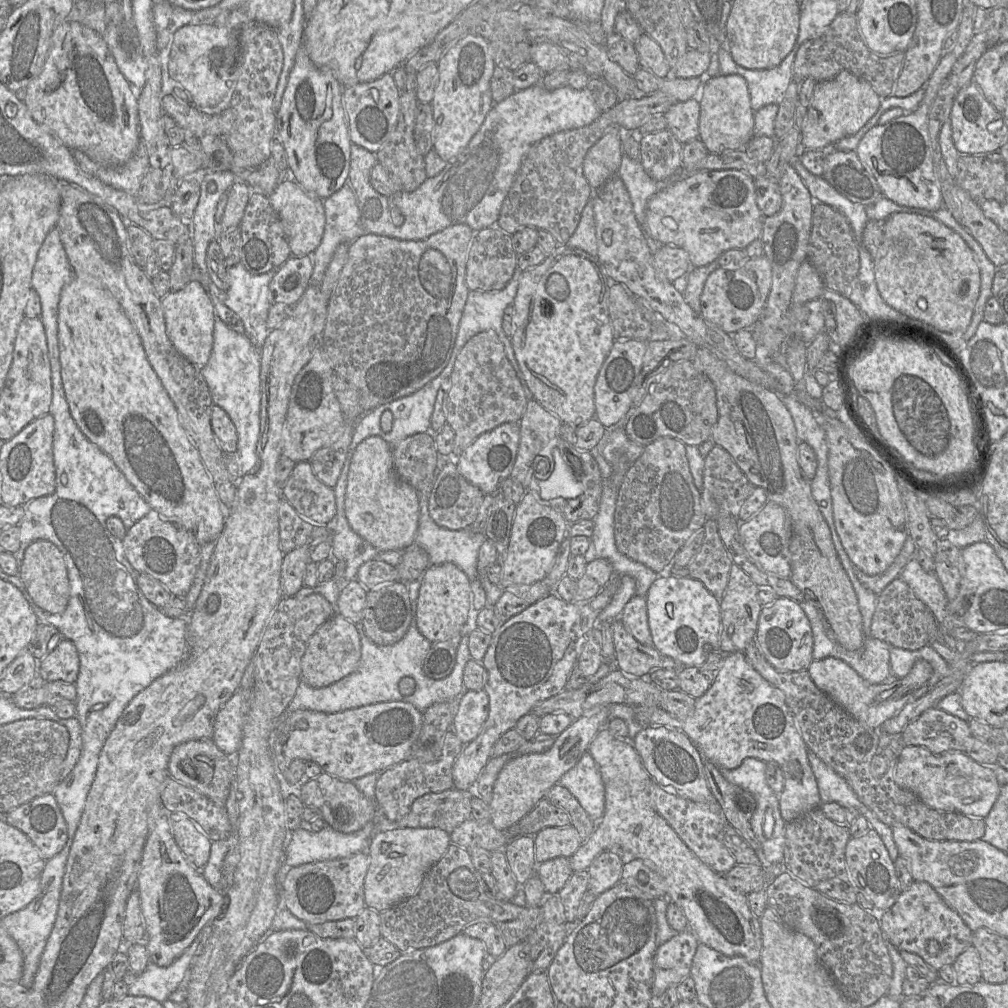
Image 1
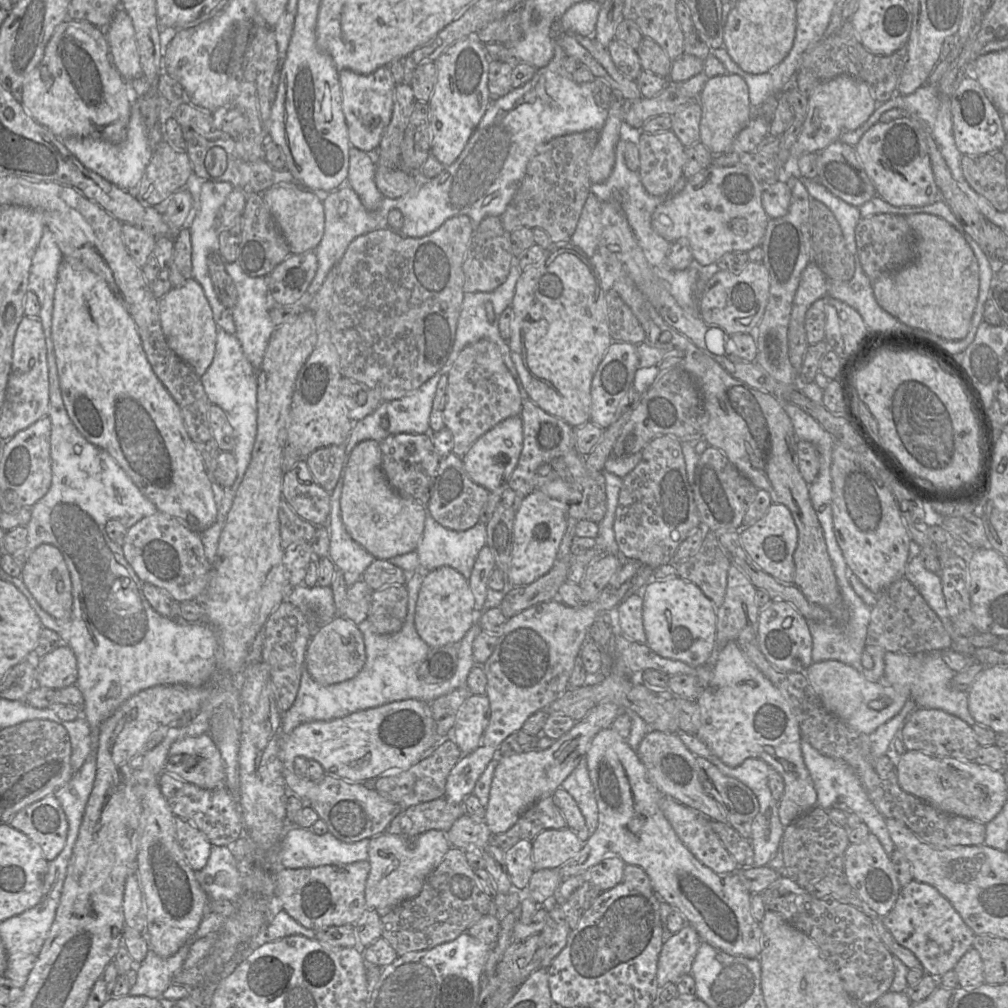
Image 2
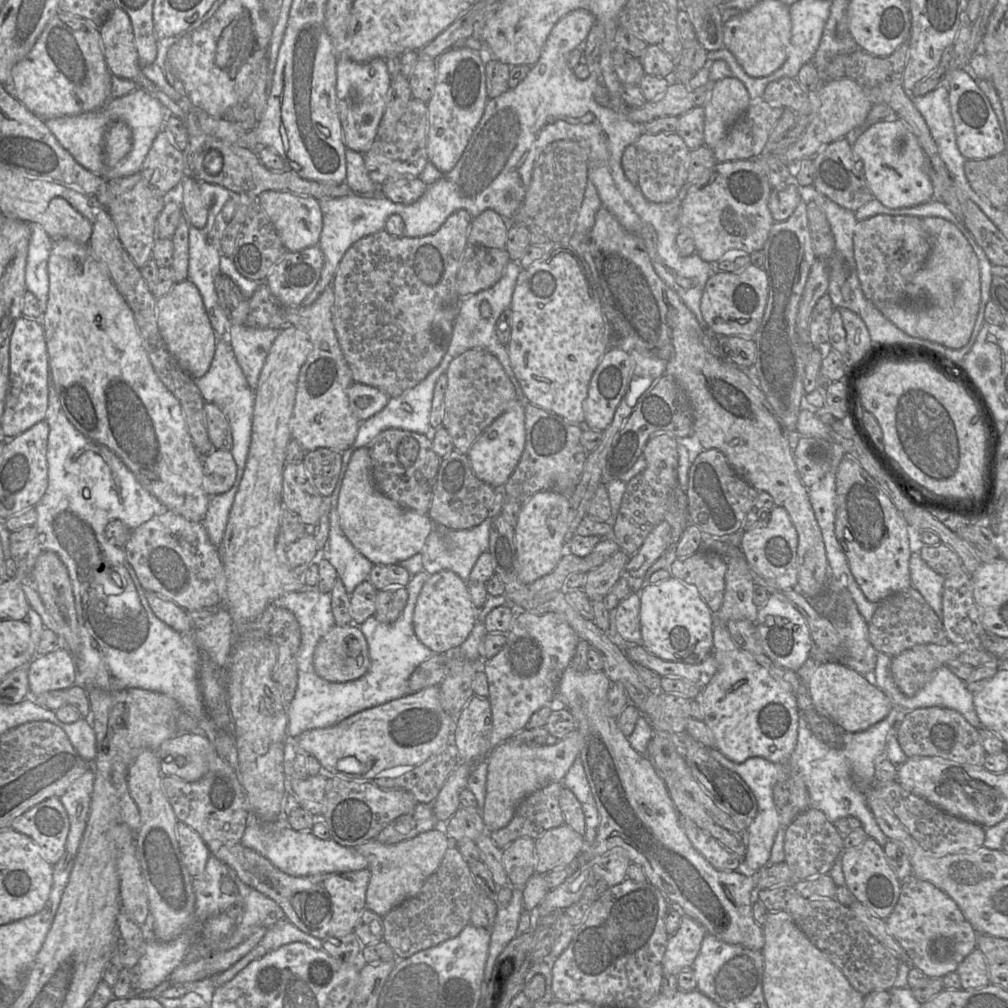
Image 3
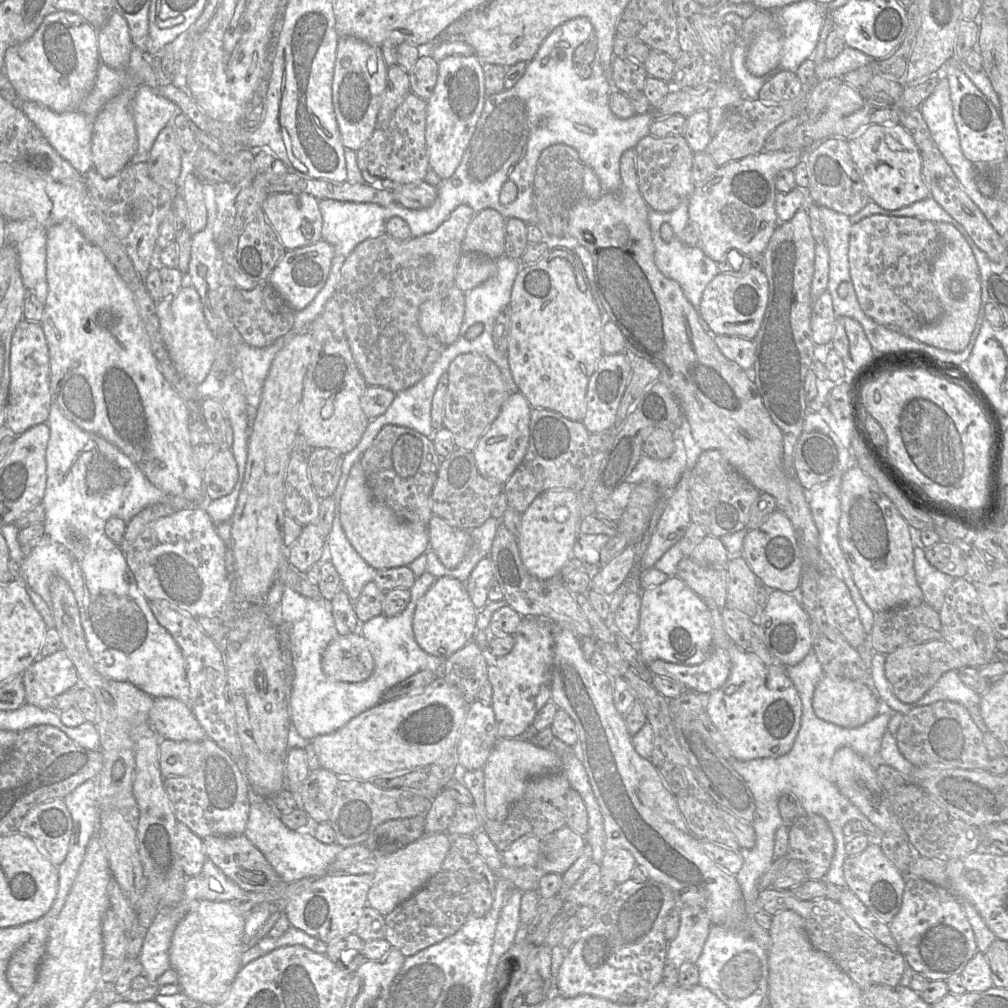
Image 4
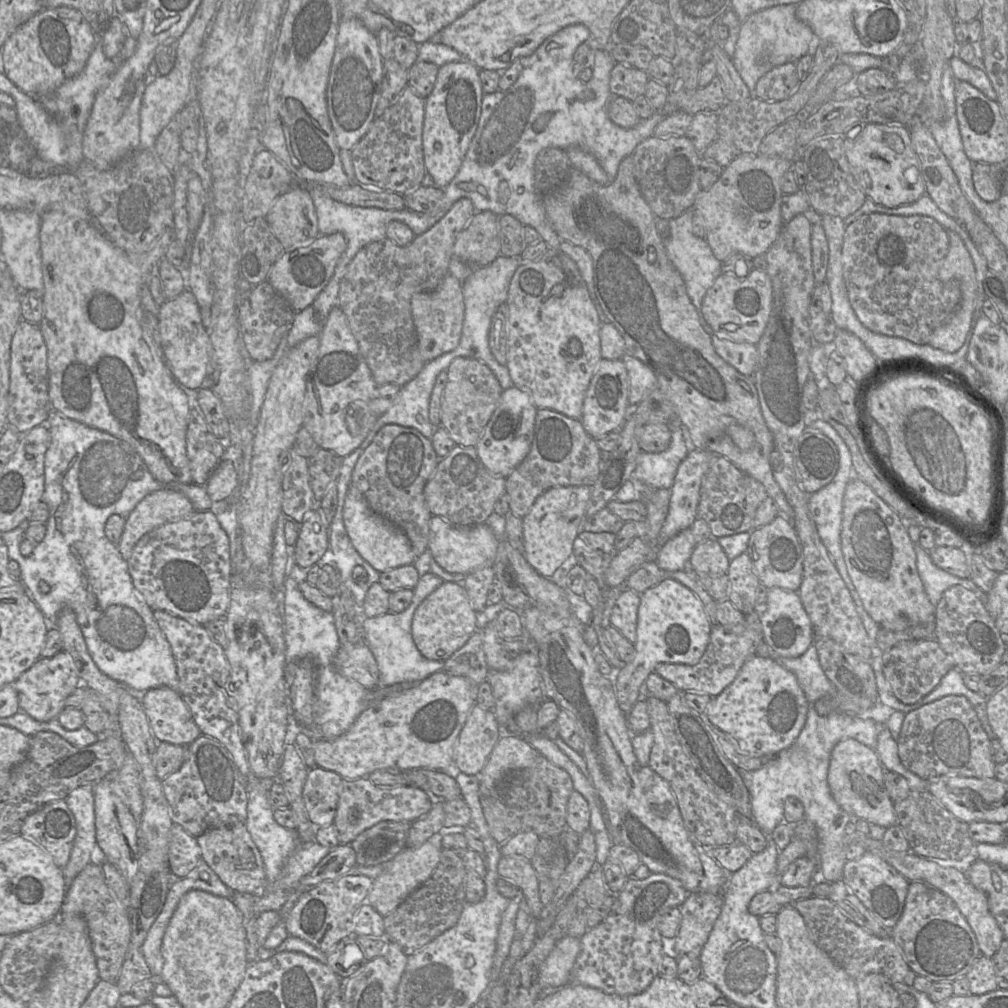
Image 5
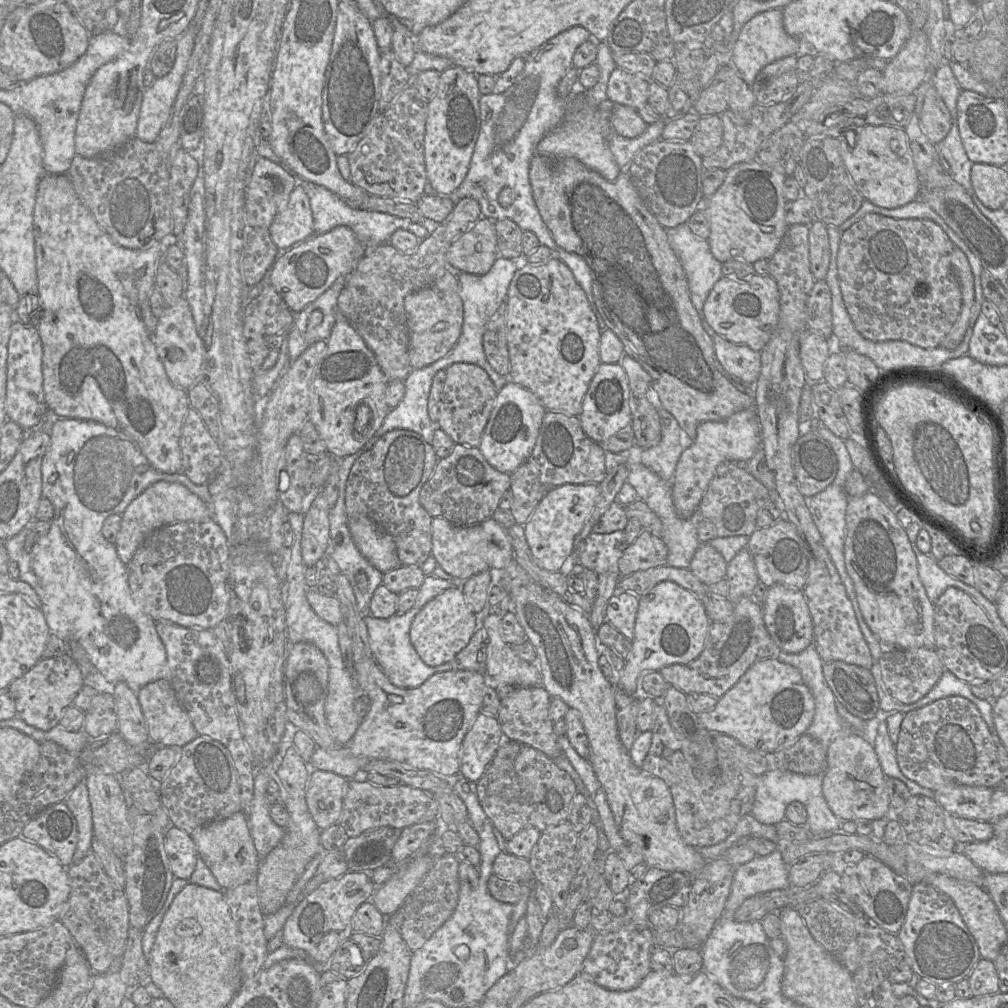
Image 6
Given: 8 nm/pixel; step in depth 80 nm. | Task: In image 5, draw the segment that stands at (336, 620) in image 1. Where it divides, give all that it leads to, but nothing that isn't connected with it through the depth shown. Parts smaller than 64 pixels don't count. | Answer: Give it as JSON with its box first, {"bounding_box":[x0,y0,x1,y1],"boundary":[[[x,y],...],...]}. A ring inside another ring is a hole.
{"bounding_box":[334,638,380,690],"boundary":[[[364,638],[359,643],[340,646],[334,657],[334,667],[343,676],[357,681],[368,690],[380,687],[378,666]]]}

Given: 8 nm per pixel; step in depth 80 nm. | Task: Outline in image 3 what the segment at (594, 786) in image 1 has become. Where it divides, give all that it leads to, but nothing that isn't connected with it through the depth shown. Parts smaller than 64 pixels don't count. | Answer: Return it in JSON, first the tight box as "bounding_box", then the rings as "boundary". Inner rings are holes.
{"bounding_box":[562,756,600,846],"boundary":[[[580,756],[576,758],[570,767],[562,784],[563,787],[571,790],[581,803],[586,824],[583,838],[586,846],[590,846],[596,839],[600,817]]]}

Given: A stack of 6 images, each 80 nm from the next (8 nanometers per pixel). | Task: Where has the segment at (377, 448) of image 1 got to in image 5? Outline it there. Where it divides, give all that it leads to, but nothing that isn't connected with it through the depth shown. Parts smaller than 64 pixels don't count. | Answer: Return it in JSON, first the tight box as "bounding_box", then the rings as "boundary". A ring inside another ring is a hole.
{"bounding_box":[343,485,415,572],"boundary":[[[350,485],[345,496],[343,521],[350,541],[361,557],[378,572],[413,564],[415,554],[405,532],[384,517],[376,514],[361,492]]]}

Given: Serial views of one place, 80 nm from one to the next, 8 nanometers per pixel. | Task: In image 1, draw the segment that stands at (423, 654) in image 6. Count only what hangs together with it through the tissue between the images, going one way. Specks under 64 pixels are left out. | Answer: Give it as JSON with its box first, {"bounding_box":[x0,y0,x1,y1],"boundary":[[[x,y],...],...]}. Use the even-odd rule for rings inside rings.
{"bounding_box":[417,562,472,643],"boundary":[[[445,562],[430,565],[421,577],[417,604],[417,627],[431,643],[445,641],[459,634],[472,608],[471,581],[457,565]]]}

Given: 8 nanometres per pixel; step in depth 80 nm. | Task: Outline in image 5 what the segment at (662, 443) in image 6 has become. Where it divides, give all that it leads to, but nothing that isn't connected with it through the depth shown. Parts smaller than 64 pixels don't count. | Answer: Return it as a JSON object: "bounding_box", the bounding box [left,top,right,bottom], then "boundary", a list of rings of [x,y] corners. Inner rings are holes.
{"bounding_box":[632,415,688,489],"boundary":[[[675,415],[666,424],[671,430],[669,447],[659,453],[641,451],[632,472],[632,477],[649,489],[670,489],[679,464],[688,454],[680,419]]]}

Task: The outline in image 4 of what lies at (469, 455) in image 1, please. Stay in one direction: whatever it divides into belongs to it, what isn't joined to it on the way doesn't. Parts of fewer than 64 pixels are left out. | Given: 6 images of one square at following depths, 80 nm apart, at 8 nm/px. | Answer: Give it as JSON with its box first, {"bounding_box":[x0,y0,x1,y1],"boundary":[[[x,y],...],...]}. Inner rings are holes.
{"bounding_box":[473,392,531,485],"boundary":[[[520,392],[511,393],[489,428],[479,439],[473,455],[478,471],[485,478],[504,485],[522,462],[529,443],[531,406]]]}

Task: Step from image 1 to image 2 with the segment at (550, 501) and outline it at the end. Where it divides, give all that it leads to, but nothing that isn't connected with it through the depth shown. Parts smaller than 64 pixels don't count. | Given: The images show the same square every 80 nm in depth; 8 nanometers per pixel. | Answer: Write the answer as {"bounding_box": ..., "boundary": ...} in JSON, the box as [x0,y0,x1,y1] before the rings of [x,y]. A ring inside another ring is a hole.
{"bounding_box":[550,451,607,523],"boundary":[[[577,451],[555,458],[550,464],[559,478],[570,482],[573,488],[582,493],[581,500],[569,506],[568,517],[599,523],[604,518],[607,506],[603,473],[589,471],[585,465],[585,456]]]}

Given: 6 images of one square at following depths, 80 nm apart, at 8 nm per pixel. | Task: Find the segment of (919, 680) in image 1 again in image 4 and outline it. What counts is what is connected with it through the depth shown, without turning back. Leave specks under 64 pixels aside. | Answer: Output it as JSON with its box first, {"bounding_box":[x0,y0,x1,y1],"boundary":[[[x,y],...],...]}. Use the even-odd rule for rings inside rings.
{"bounding_box":[812,674,882,728],"boundary":[[[827,674],[816,685],[812,706],[818,718],[844,728],[862,726],[882,710],[881,701],[875,688],[871,689],[864,683]]]}

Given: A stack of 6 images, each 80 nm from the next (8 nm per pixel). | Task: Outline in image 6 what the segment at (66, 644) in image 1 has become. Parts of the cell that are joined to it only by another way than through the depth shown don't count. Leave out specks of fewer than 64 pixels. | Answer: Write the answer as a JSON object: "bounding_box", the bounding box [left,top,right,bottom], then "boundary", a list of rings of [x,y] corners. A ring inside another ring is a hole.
{"bounding_box":[5,652,83,731],"boundary":[[[67,652],[58,657],[42,658],[29,672],[13,681],[5,691],[13,699],[20,719],[34,728],[49,731],[59,724],[63,712],[72,706],[83,686],[82,673]]]}

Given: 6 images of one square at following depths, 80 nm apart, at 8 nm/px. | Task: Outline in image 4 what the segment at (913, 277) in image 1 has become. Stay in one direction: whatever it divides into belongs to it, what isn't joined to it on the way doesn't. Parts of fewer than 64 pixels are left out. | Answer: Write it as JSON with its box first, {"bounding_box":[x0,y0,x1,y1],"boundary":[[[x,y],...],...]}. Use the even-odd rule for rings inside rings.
{"bounding_box":[901,223,980,352],"boundary":[[[949,223],[935,224],[942,236],[943,247],[932,267],[932,282],[944,314],[935,323],[901,333],[942,350],[960,352],[967,347],[979,316],[980,273],[973,252],[961,233]]]}

